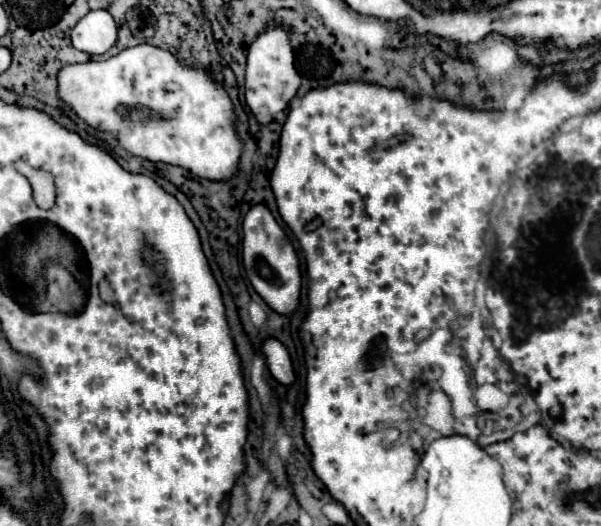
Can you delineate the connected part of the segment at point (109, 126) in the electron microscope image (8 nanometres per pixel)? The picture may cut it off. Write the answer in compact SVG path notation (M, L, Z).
M144 43L124 49L106 61L66 65L58 73L58 95L90 127L112 133L118 143L132 155L178 165L208 181L228 181L240 167L244 143L236 131L238 115L230 95L224 91L224 87L220 87L220 83L216 83L216 79L212 79L212 71L184 67L180 59L160 47Z

